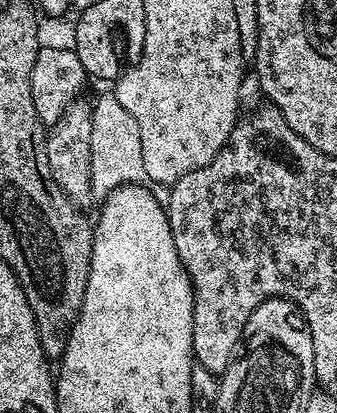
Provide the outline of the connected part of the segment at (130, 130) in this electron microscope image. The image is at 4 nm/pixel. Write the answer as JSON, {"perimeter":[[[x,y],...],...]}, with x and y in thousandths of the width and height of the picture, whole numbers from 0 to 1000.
{"perimeter":[[[318,225],[279,242],[270,262],[276,351],[270,354],[270,470],[315,477],[350,453],[412,448],[436,433],[430,390],[418,390],[418,322],[407,293],[347,245],[338,225]]]}

